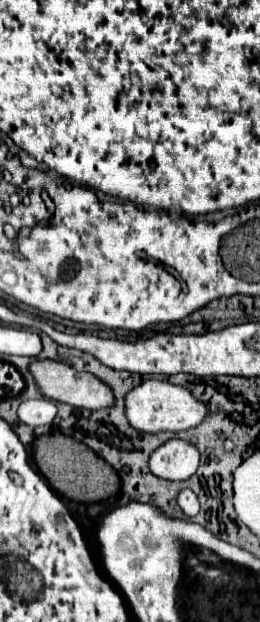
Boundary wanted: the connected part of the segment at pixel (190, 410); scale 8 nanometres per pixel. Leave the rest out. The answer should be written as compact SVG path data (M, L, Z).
M154 378L142 380L136 388L132 388L126 394L124 410L130 426L140 432L162 432L162 430L180 432L180 430L198 426L208 416L206 404L202 404L200 400L194 400L194 396L190 396L186 388L174 386L164 380L154 380Z

